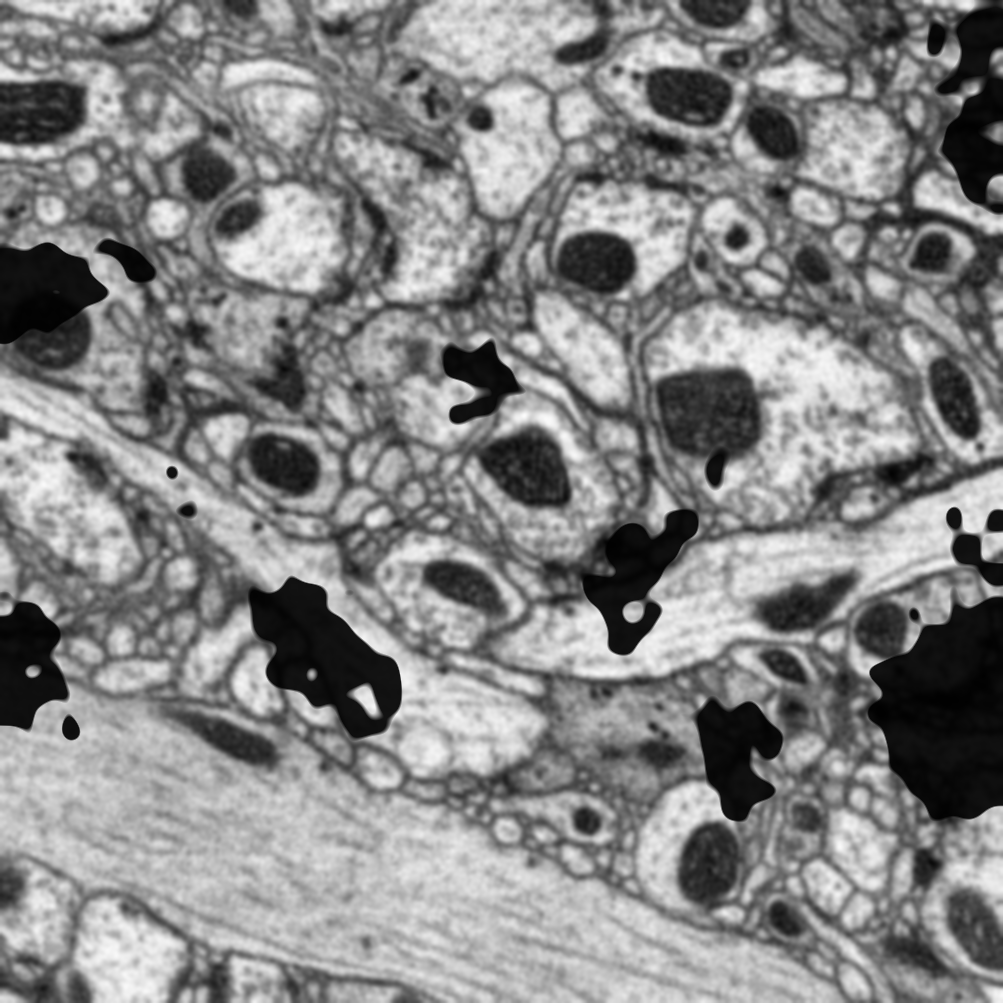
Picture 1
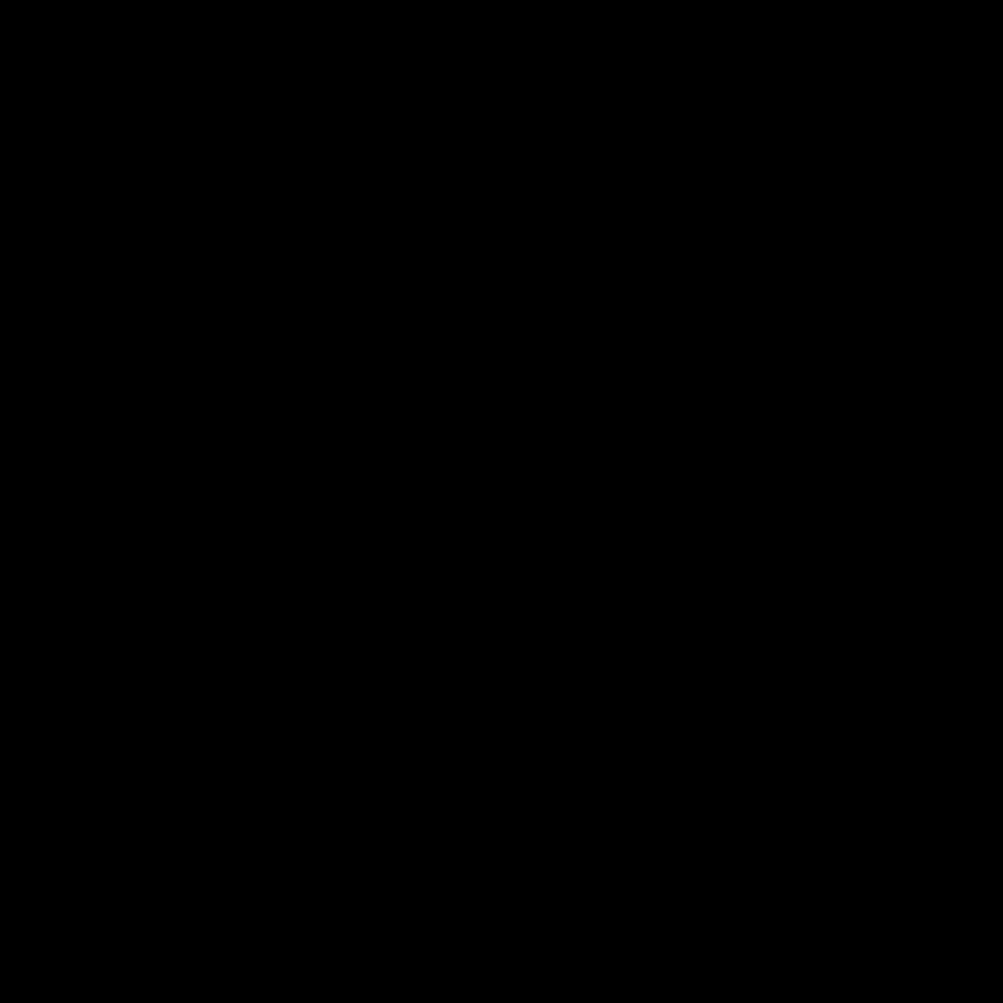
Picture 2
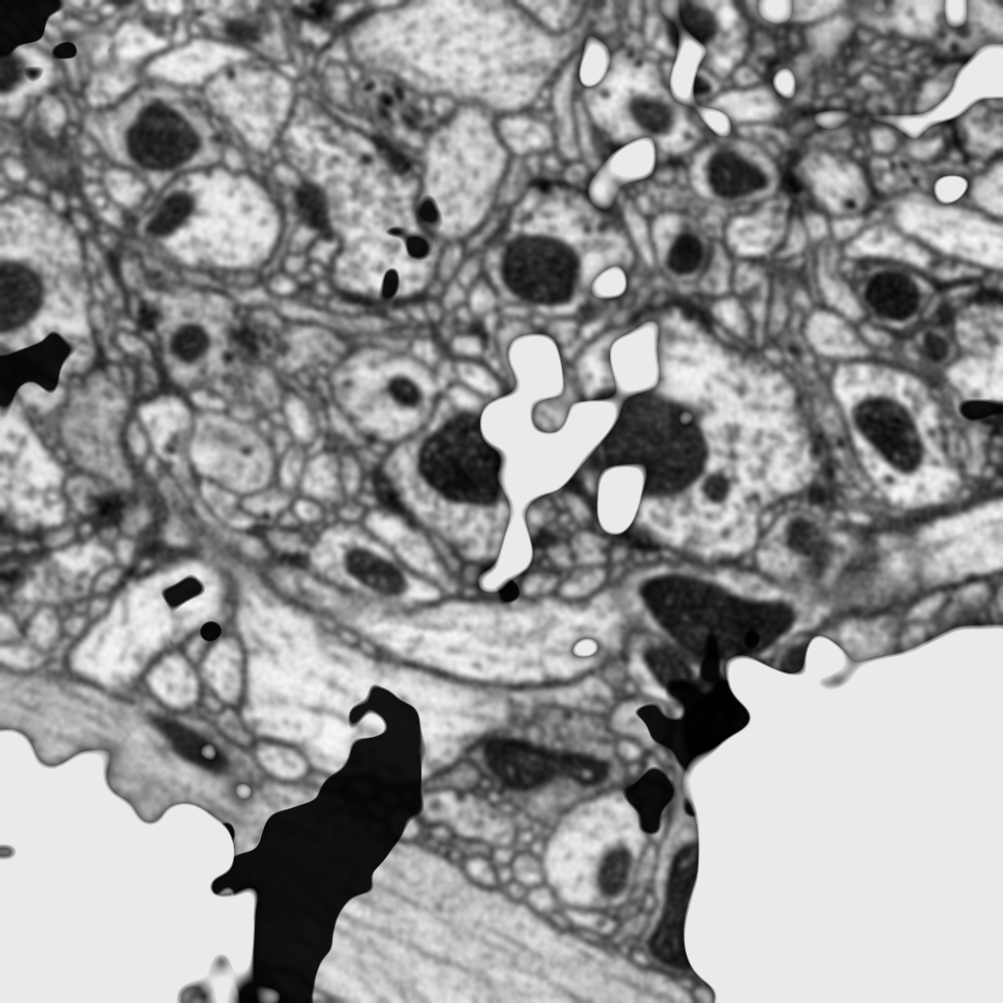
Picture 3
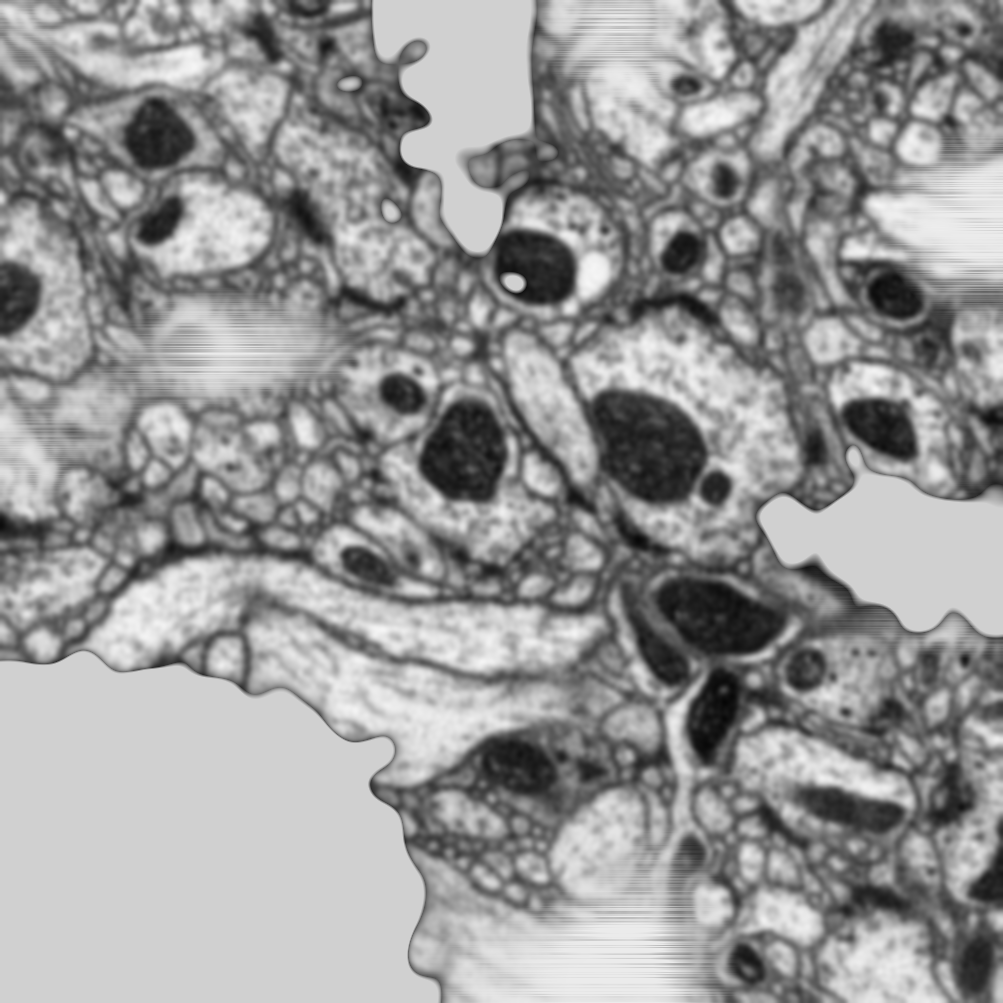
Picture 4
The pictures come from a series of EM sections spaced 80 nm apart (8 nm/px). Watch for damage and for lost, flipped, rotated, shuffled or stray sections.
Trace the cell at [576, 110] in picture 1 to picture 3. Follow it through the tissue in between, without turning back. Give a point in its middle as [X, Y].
[522, 133]

